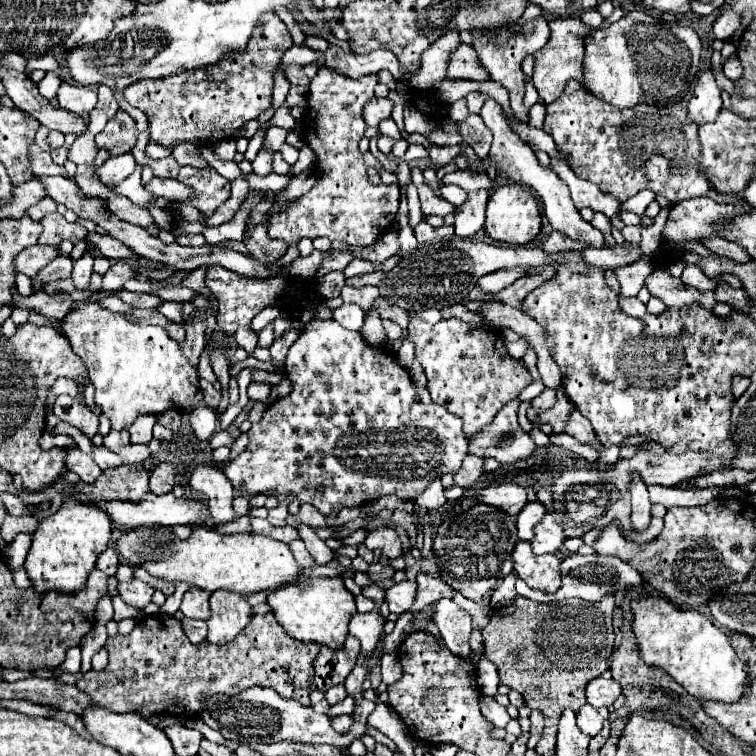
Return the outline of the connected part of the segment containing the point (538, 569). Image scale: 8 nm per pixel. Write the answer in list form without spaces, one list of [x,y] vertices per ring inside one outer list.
[[[519,541],[513,551],[515,573],[531,587],[543,593],[555,593],[561,587],[561,557],[535,555],[531,543]]]

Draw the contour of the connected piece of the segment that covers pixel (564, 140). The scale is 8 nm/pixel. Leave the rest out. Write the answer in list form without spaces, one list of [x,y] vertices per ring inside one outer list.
[[[569,81],[565,91],[557,101],[547,105],[545,127],[557,145],[557,151],[565,155],[571,169],[577,177],[587,179],[601,187],[603,193],[613,195],[619,201],[627,201],[643,189],[651,189],[653,193],[661,193],[671,203],[679,203],[695,197],[713,197],[717,203],[739,203],[737,195],[719,195],[711,189],[705,175],[699,169],[699,141],[697,141],[697,125],[687,119],[687,105],[675,103],[669,107],[647,107],[635,105],[629,109],[611,107],[611,103],[603,103],[603,99],[595,99],[595,95],[587,93],[577,81]]]

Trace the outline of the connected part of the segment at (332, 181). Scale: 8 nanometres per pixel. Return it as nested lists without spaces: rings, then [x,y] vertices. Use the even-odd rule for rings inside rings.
[[[325,65],[317,69],[307,95],[307,113],[301,119],[301,133],[317,157],[317,181],[309,193],[293,199],[285,211],[271,215],[267,229],[271,239],[281,239],[291,247],[303,237],[327,237],[367,247],[393,225],[399,207],[399,185],[373,185],[363,155],[357,149],[357,141],[367,127],[363,107],[367,99],[375,97],[377,83],[377,75],[351,79],[341,77]]]

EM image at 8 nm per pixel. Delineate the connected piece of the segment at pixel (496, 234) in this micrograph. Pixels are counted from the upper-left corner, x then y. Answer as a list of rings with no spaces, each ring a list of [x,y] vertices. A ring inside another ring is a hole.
[[[509,183],[497,187],[487,203],[487,219],[485,219],[485,231],[491,239],[499,243],[509,243],[509,245],[525,245],[535,239],[535,235],[541,231],[541,213],[537,199],[531,191]]]

